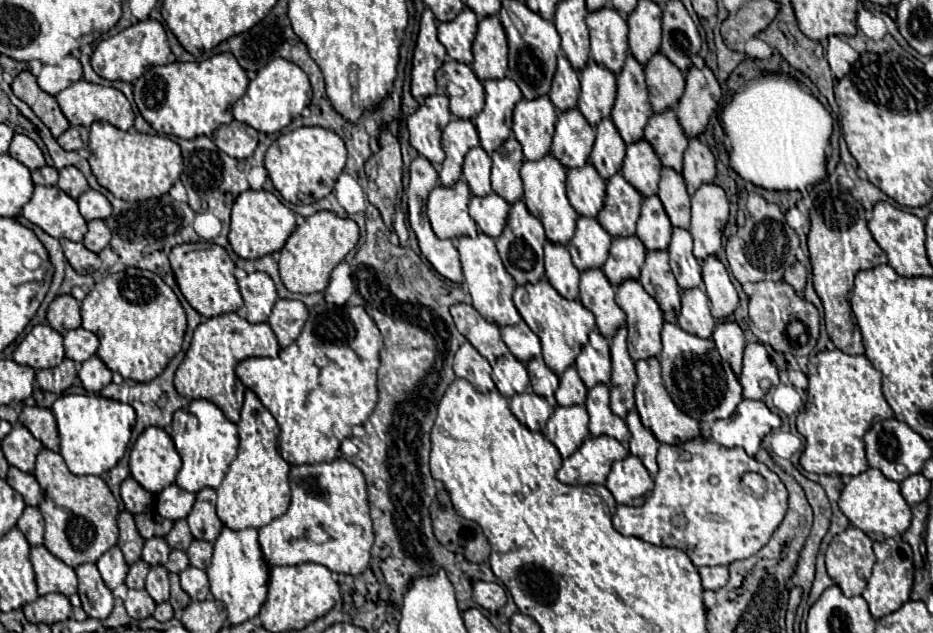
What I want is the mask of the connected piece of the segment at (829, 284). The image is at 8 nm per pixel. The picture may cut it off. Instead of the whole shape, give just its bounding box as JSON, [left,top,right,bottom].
[808,188,886,354]

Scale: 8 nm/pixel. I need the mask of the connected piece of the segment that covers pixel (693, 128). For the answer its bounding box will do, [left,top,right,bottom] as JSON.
[678,66,722,136]

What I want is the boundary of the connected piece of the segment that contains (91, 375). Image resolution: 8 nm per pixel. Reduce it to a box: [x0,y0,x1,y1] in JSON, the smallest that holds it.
[78,356,112,394]

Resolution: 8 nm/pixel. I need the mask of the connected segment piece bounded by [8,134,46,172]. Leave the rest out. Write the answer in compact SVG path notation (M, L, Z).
M16 134L12 138L12 144L10 144L10 150L8 154L16 160L20 160L30 172L34 172L36 168L42 168L46 162L44 162L44 154L42 150L36 146L34 140L30 140L28 136L24 134Z

